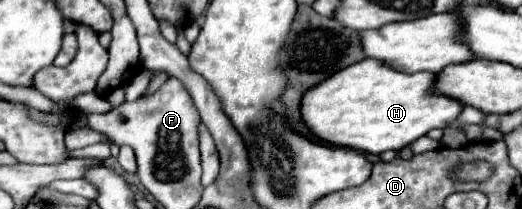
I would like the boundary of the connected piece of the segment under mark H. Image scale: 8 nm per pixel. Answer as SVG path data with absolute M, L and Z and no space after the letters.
M366 58L360 64L352 64L352 68L344 68L344 72L336 72L336 76L328 76L324 84L308 88L308 92L304 92L304 98L300 100L300 116L312 136L330 146L352 148L366 154L382 154L386 150L400 152L416 138L428 134L432 128L450 126L464 108L464 104L460 104L458 100L452 100L442 94L432 94L430 88L434 84L434 78L436 76L432 72L396 72L388 66L382 66L378 60Z

